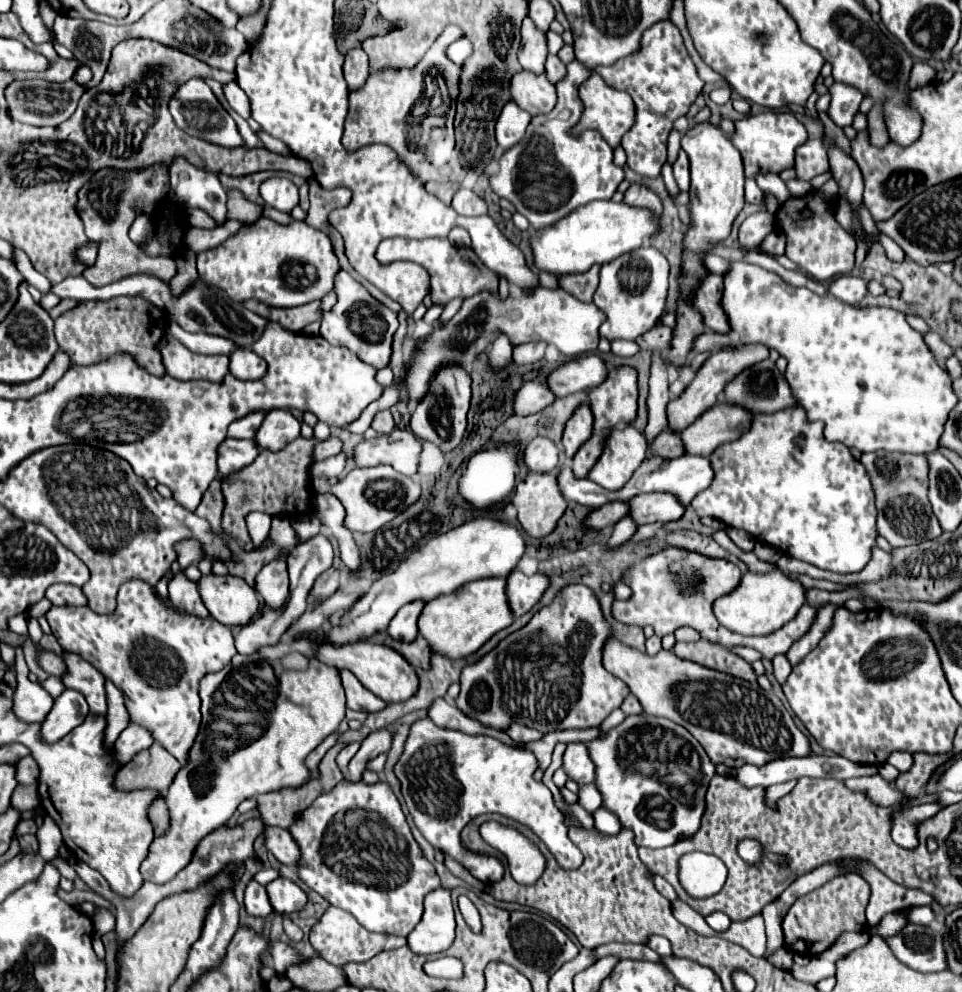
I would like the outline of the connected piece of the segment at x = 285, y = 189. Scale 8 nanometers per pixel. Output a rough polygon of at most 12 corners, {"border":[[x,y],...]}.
{"border":[[272,176],[260,186],[266,204],[292,210],[292,190],[298,188],[288,178]]}

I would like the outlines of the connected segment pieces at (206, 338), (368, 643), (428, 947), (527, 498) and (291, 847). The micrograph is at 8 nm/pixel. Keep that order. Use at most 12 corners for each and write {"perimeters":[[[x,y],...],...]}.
{"perimeters":[[[174,320],[166,330],[194,354],[230,354],[234,342],[212,334],[188,334]],[[376,640],[334,646],[316,658],[348,668],[384,702],[418,690],[414,668]],[[448,888],[432,890],[424,916],[406,938],[419,955],[438,954],[454,942]],[[560,470],[530,472],[512,502],[524,532],[548,536],[568,506]],[[266,828],[268,850],[284,864],[300,862],[300,848],[282,828]]]}

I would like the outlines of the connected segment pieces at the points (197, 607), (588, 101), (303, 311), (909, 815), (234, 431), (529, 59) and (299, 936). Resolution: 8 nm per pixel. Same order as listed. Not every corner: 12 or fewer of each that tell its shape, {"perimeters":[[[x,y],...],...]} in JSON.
{"perimeters":[[[182,570],[172,578],[170,602],[176,608],[208,616],[198,584]],[[590,74],[580,86],[584,114],[612,148],[634,124],[634,100]],[[256,300],[244,306],[266,320],[302,332],[322,320],[320,300],[296,308],[270,308]],[[944,804],[908,806],[892,816],[892,838],[916,848],[916,826],[936,816]],[[250,412],[230,424],[228,436],[252,438],[266,412]],[[530,18],[522,24],[522,68],[542,74],[546,32]],[[288,917],[283,918],[283,928],[291,941],[303,939],[303,931]]]}

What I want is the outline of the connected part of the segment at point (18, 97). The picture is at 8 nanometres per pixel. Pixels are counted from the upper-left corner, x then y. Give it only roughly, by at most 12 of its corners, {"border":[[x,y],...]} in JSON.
{"border":[[16,80],[10,116],[32,126],[68,120],[84,88],[74,80]]}

